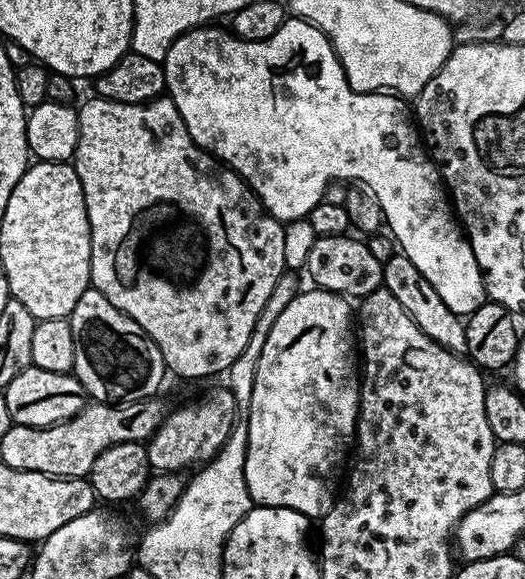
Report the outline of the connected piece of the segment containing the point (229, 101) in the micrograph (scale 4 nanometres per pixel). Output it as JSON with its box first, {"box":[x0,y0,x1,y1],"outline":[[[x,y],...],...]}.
{"box":[164,20,485,315],"outline":[[[294,20],[293,41],[281,41],[281,33],[271,35],[266,41],[244,41],[242,37],[236,37],[228,28],[216,29],[216,24],[202,25],[200,29],[192,29],[175,43],[171,43],[171,51],[167,51],[164,59],[165,67],[165,88],[167,95],[179,107],[179,115],[183,115],[183,123],[187,123],[187,131],[191,131],[191,139],[201,149],[206,149],[211,156],[216,157],[223,165],[234,169],[242,177],[253,194],[261,201],[261,205],[271,216],[282,223],[297,221],[301,218],[308,218],[313,210],[323,199],[324,189],[333,181],[344,183],[360,183],[364,188],[375,191],[379,198],[379,207],[383,207],[385,225],[391,234],[394,242],[399,246],[400,252],[407,259],[412,261],[416,270],[425,274],[425,277],[433,282],[436,294],[441,295],[443,302],[449,305],[451,311],[458,315],[468,315],[485,304],[485,280],[479,271],[479,263],[475,263],[475,251],[471,251],[471,243],[461,228],[453,211],[452,204],[447,196],[447,190],[441,179],[441,172],[437,170],[437,164],[429,156],[422,140],[421,134],[415,128],[414,118],[404,100],[395,93],[382,91],[379,93],[360,93],[349,85],[347,75],[343,71],[340,59],[333,45],[327,39],[327,35],[319,27],[309,24],[308,21]]]}

